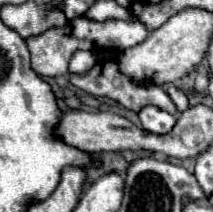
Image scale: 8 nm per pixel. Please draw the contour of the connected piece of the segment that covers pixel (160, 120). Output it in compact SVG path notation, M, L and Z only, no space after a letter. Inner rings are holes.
M147 103L139 109L139 119L141 119L141 125L145 131L161 133L161 135L171 131L171 127L175 125L175 117L171 117L171 113L167 113L165 109L159 109L151 103Z

